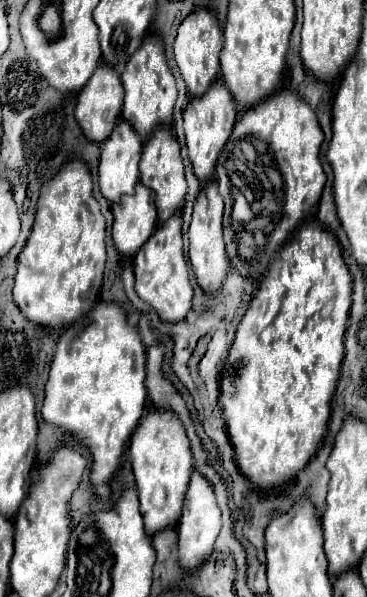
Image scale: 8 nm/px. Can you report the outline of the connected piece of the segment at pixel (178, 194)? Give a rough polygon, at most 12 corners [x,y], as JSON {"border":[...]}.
{"border":[[168,128],[146,142],[140,182],[160,224],[184,206],[188,184]]}

